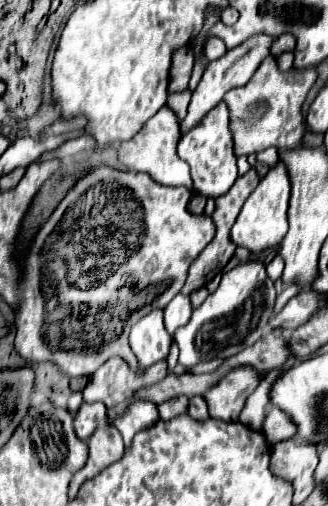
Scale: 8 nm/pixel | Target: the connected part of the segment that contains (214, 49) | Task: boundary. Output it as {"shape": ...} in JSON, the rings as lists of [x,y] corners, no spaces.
{"shape":[[[212,36],[210,40],[206,40],[206,44],[204,44],[204,56],[206,56],[208,62],[212,62],[212,60],[224,56],[222,52],[226,52],[226,46],[224,46],[224,42],[222,42],[220,38]]]}

